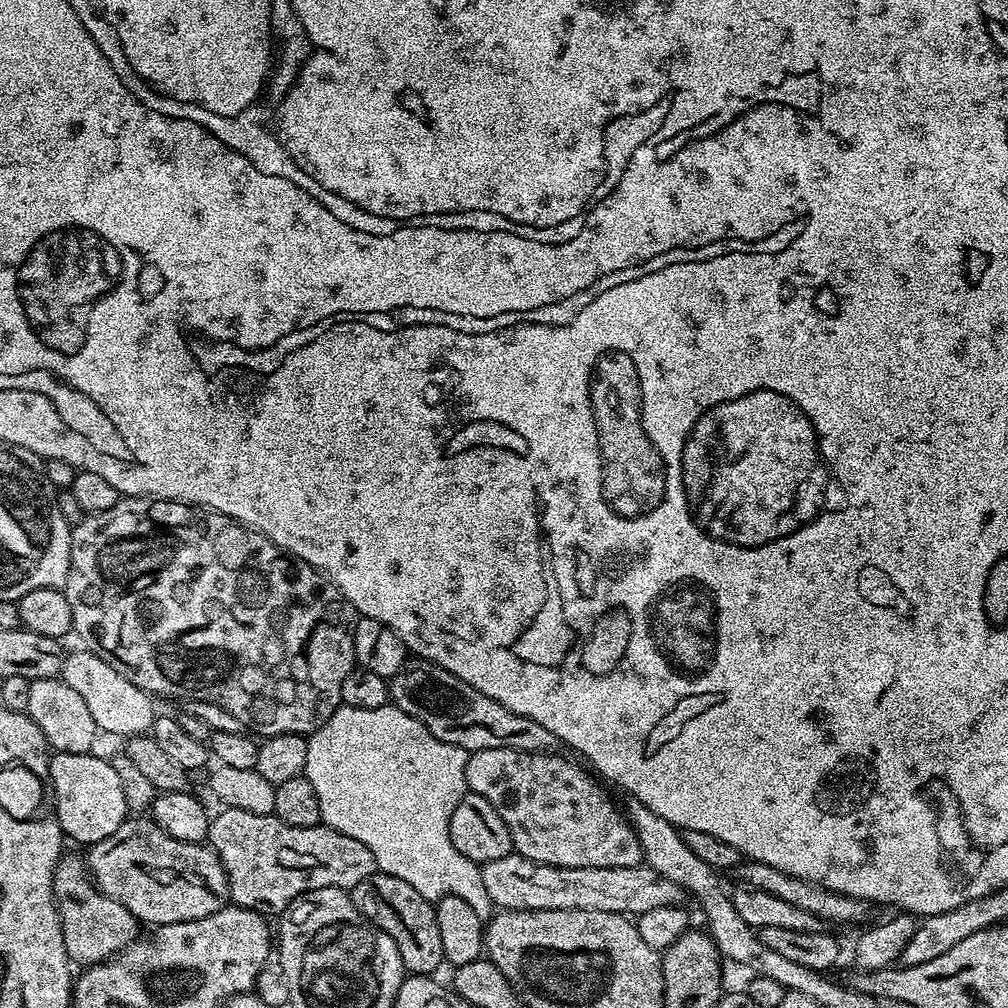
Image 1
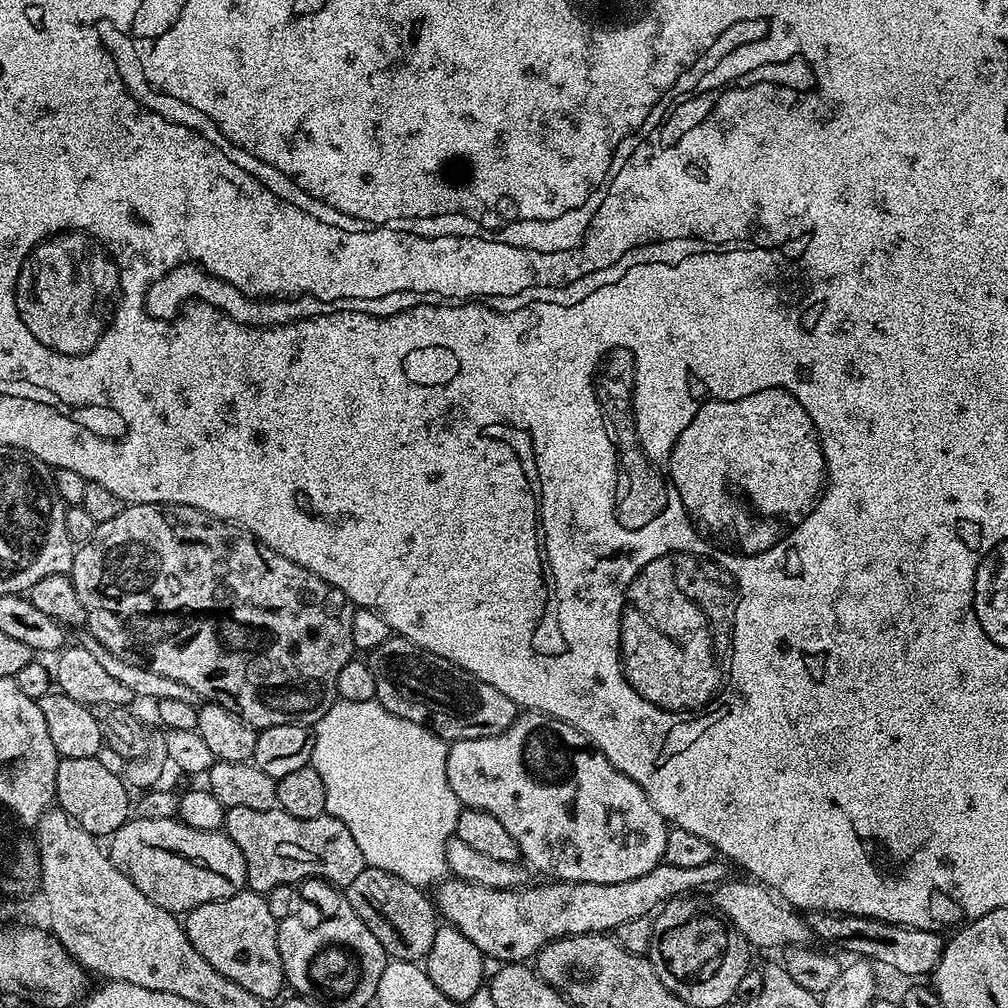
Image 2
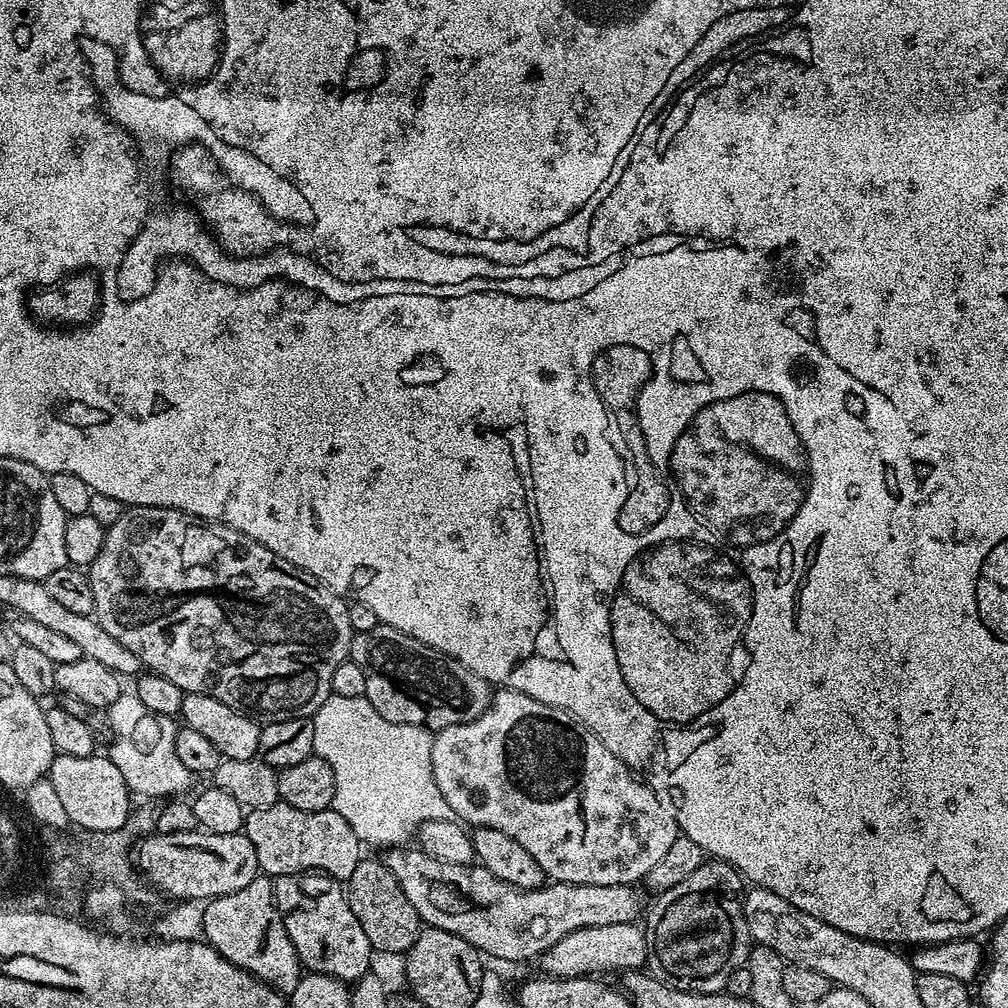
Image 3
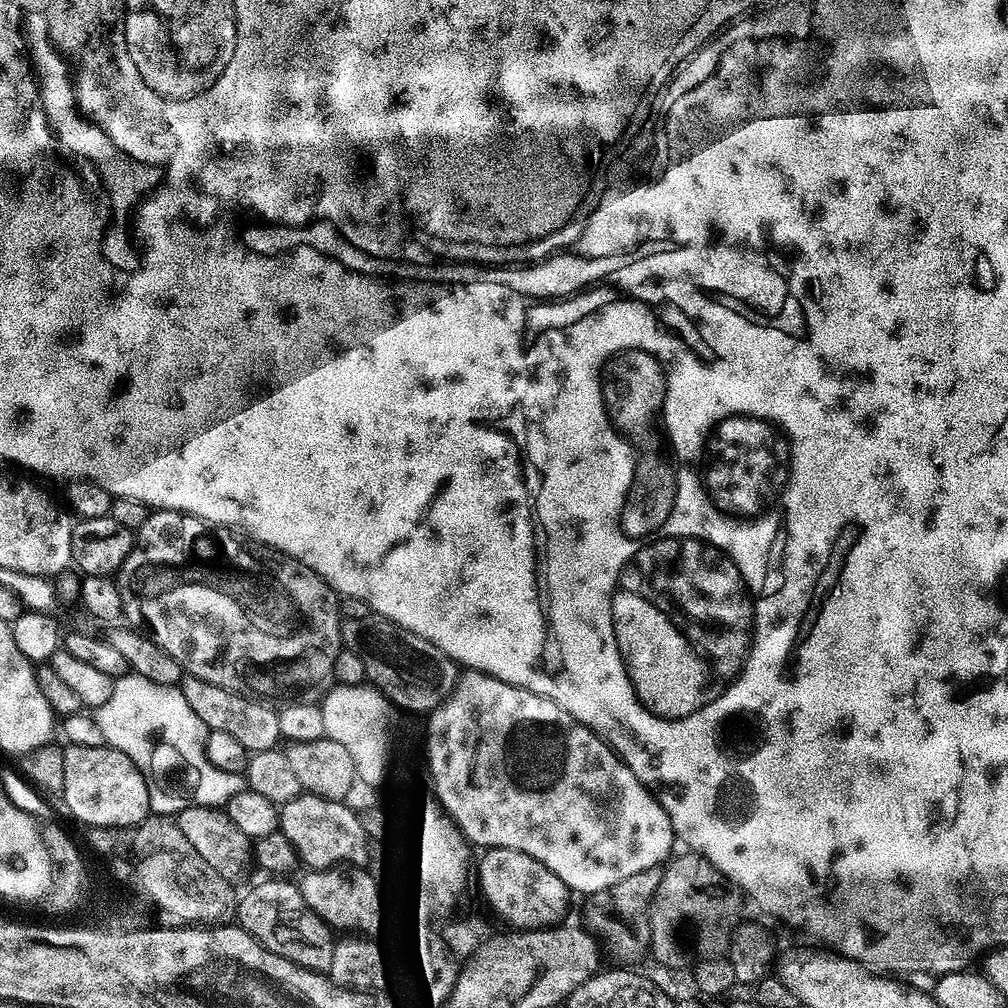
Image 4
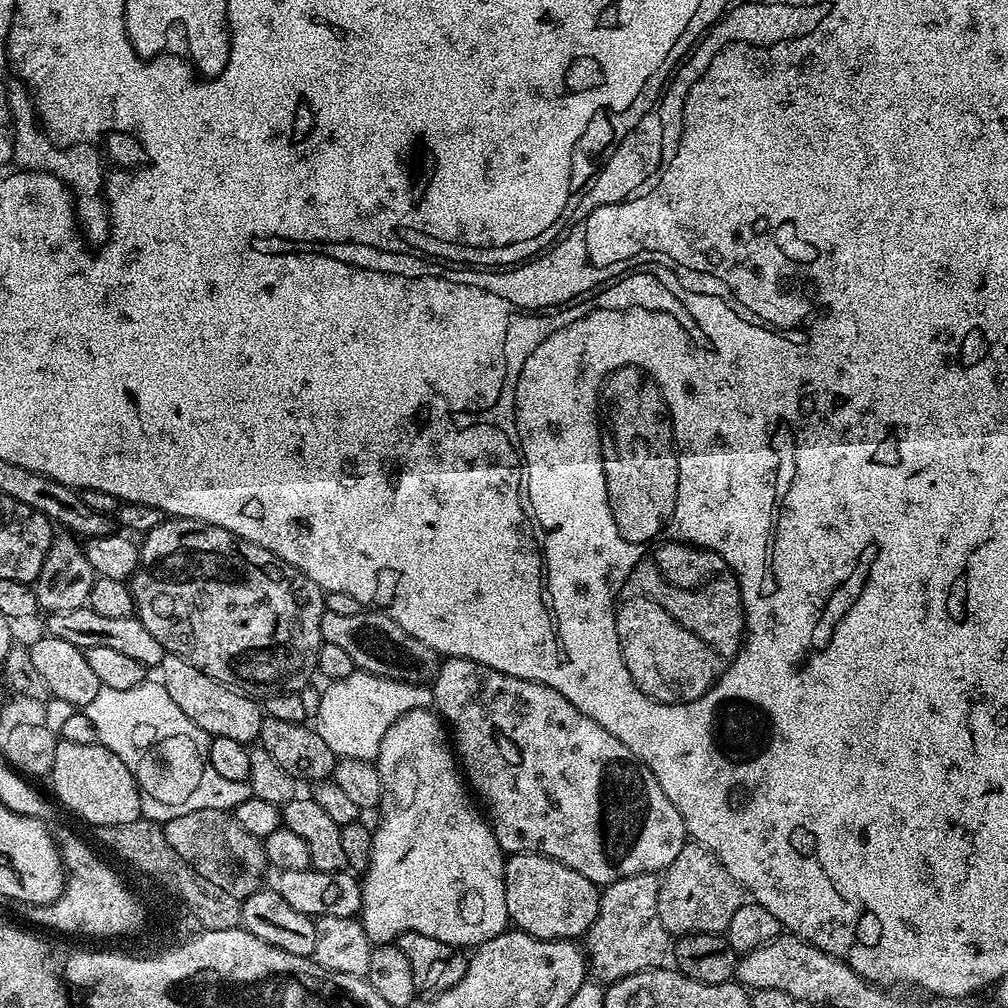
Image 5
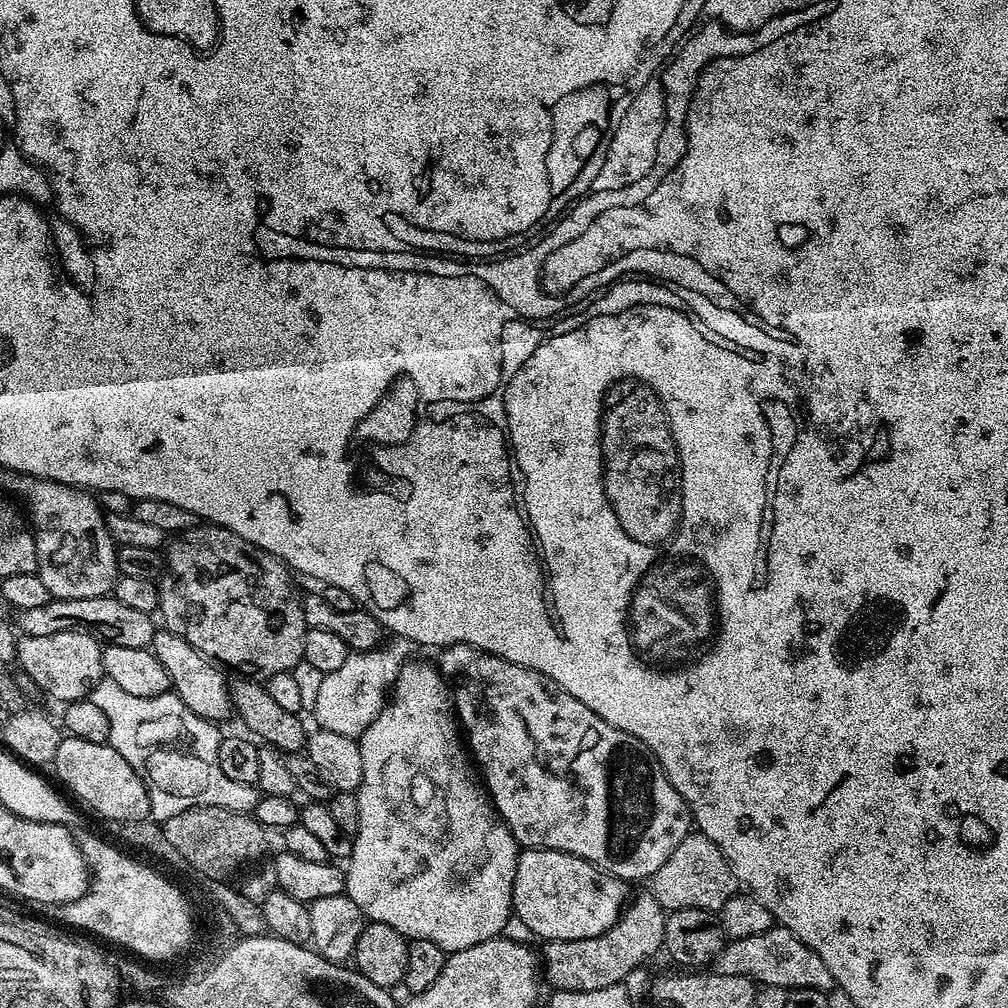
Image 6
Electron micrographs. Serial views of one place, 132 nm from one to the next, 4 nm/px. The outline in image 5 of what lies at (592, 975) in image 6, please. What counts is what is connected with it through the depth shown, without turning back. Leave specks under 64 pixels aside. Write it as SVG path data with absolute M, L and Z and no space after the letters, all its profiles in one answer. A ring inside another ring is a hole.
M643 872L627 876L621 880L607 885L600 893L600 912L596 915L596 921L587 930L586 964L597 981L611 982L621 980L630 974L645 972L651 968L661 967L664 960L670 956L670 937L668 931L662 926L658 918L658 890L660 881L653 873Z

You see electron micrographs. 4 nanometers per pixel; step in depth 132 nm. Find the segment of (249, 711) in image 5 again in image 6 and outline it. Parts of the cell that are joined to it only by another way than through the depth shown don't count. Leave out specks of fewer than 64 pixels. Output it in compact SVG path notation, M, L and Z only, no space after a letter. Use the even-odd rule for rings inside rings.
M160 630L152 637L150 648L155 652L158 662L166 666L169 685L180 701L190 710L194 710L194 714L213 722L221 722L220 720L226 719L228 715L233 715L232 699L228 697L228 684L223 676L225 673L207 656L194 650L194 646L186 642L186 638L178 638L178 634Z

